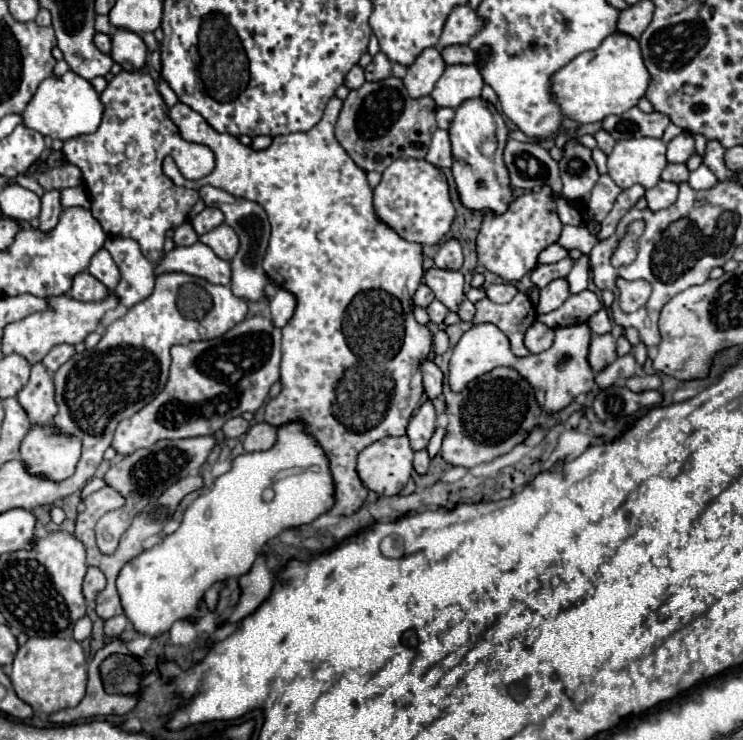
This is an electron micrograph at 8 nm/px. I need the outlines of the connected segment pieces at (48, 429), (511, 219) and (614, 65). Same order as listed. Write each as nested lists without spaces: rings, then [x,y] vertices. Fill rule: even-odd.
[[[34,424],[20,444],[20,460],[24,462],[28,474],[48,478],[52,482],[64,482],[66,478],[70,478],[80,462],[80,454],[82,454],[80,438],[56,430],[54,424]]]
[[[544,186],[540,192],[530,192],[514,200],[508,210],[500,216],[494,216],[492,212],[484,214],[482,228],[476,240],[480,262],[494,274],[502,276],[504,280],[520,280],[524,274],[528,274],[538,262],[538,254],[548,246],[554,244],[560,238],[562,222],[556,214],[556,200],[552,198],[552,190]]]
[[[616,32],[608,36],[596,50],[582,52],[570,64],[558,70],[552,76],[552,92],[568,118],[588,124],[600,122],[610,114],[624,114],[626,110],[634,108],[646,94],[650,82],[652,76],[644,66],[638,40]]]

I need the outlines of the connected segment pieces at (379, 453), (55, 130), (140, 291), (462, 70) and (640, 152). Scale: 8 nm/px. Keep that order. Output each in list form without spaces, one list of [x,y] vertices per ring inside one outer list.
[[[408,436],[382,438],[358,454],[356,472],[360,474],[364,488],[376,492],[378,496],[396,496],[412,476],[412,460],[414,460],[414,452],[410,448]]]
[[[68,70],[60,78],[56,78],[56,76],[46,78],[38,86],[36,94],[32,96],[32,100],[28,102],[28,106],[24,108],[24,112],[20,116],[22,116],[24,126],[28,126],[48,138],[68,140],[74,136],[96,132],[96,128],[100,126],[102,110],[104,110],[102,102],[98,98],[96,90],[90,86],[90,82],[80,78],[78,74],[74,74],[72,70]]]
[[[106,238],[104,248],[122,272],[120,284],[114,290],[118,302],[130,308],[148,298],[154,290],[154,264],[142,256],[138,242],[130,238]]]
[[[474,64],[470,66],[446,66],[444,74],[436,82],[434,92],[430,94],[438,108],[458,108],[468,98],[480,98],[482,92],[482,76]]]
[[[656,138],[620,140],[608,156],[608,174],[622,190],[634,184],[652,188],[668,164],[664,150],[666,144]]]

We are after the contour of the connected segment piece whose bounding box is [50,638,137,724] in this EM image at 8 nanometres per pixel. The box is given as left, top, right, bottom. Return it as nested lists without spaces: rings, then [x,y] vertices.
[[[114,638],[110,644],[100,648],[87,667],[86,694],[76,708],[64,708],[60,712],[50,714],[50,722],[54,724],[72,724],[82,718],[94,716],[110,716],[110,714],[126,714],[137,705],[137,697],[124,694],[108,694],[102,688],[98,666],[108,656],[121,653],[129,654],[128,644],[120,638]]]

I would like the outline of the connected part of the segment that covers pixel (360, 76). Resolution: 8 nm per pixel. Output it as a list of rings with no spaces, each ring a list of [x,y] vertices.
[[[354,66],[354,68],[346,74],[344,84],[346,84],[348,90],[358,90],[358,88],[364,84],[364,70],[362,70],[360,66]]]

